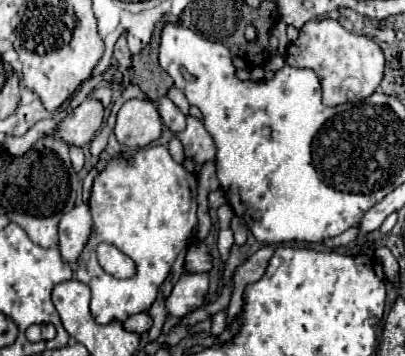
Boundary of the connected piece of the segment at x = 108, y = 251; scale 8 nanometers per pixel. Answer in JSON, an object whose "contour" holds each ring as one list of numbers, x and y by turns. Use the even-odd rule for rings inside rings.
{"contour":[[99,244,97,250,99,263,105,272,116,278,132,278,136,274,136,264,115,246]]}

